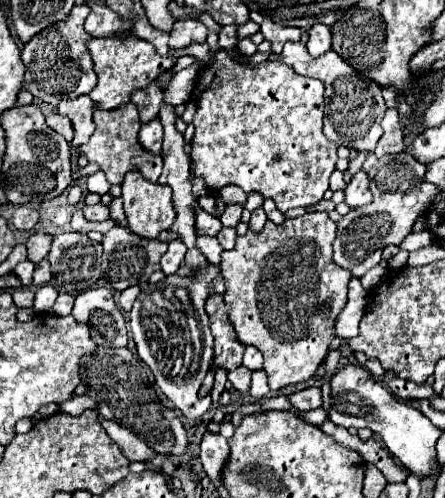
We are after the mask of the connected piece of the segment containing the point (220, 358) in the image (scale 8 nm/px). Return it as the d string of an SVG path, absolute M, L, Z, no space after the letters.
M220 295L208 297L206 313L210 315L210 327L214 335L214 365L222 365L226 371L242 365L244 345L236 339L236 333L228 321L228 309Z

